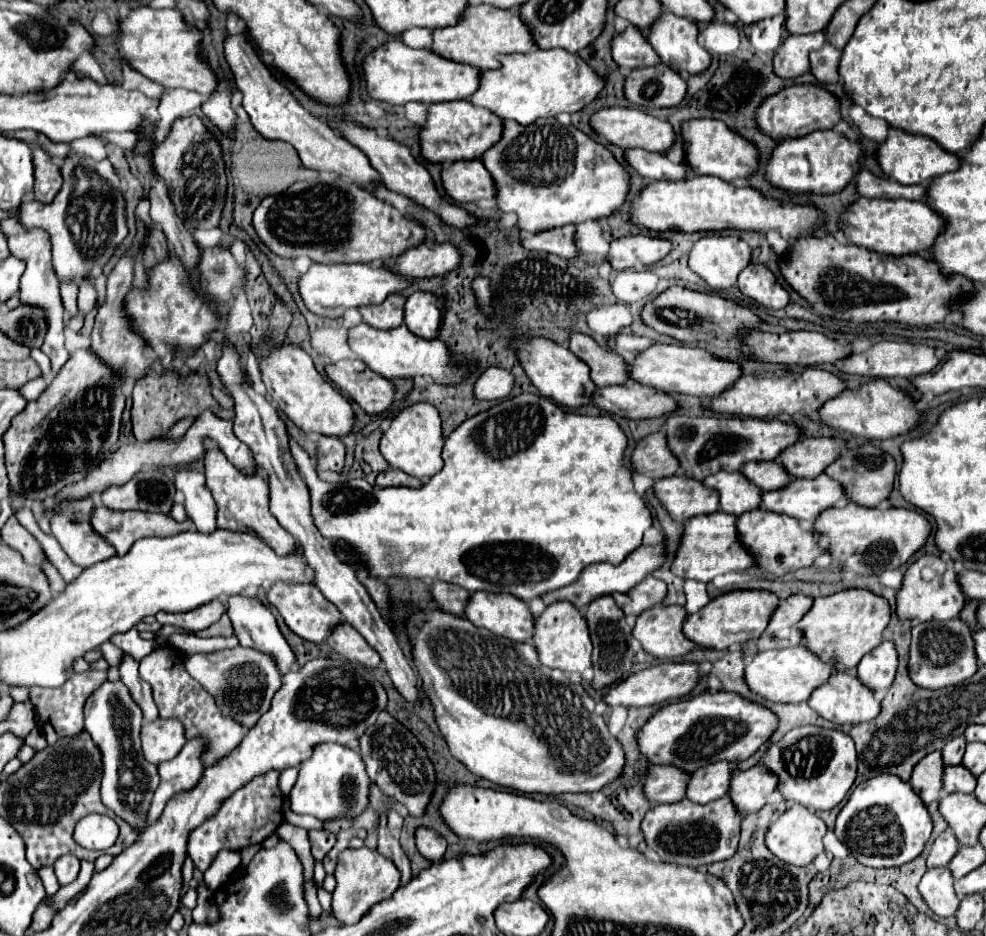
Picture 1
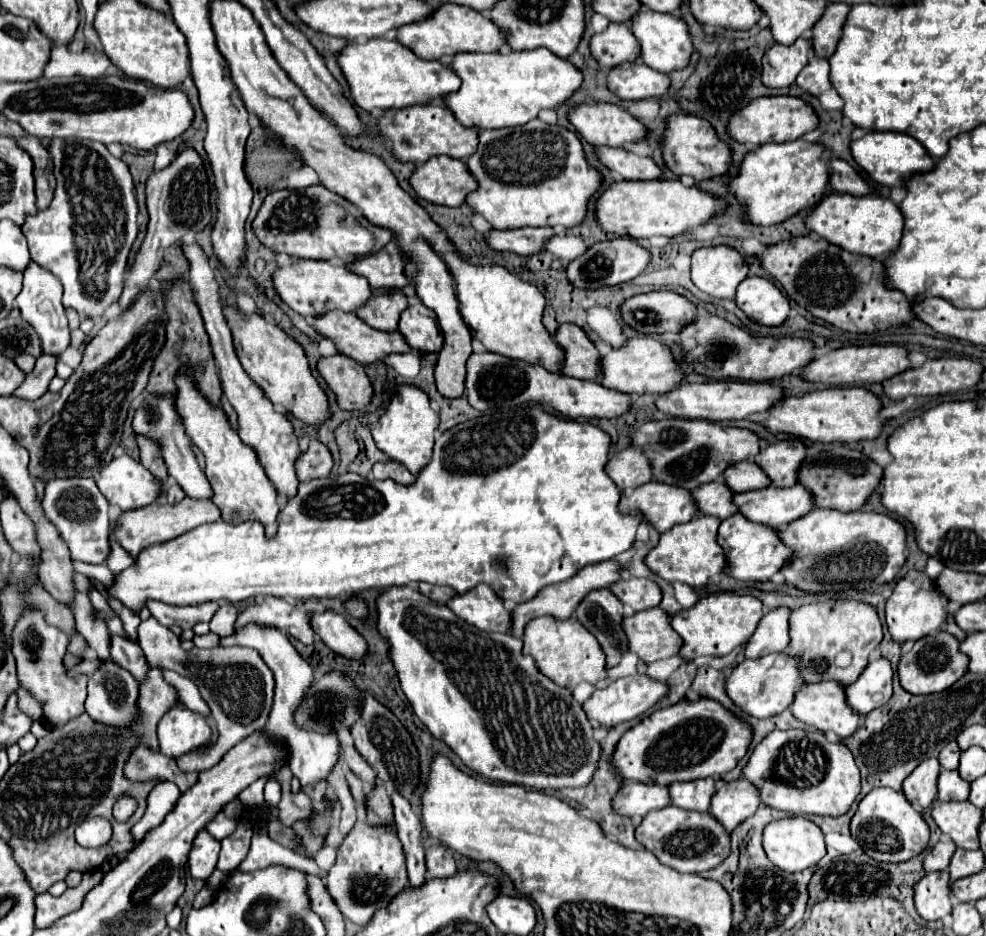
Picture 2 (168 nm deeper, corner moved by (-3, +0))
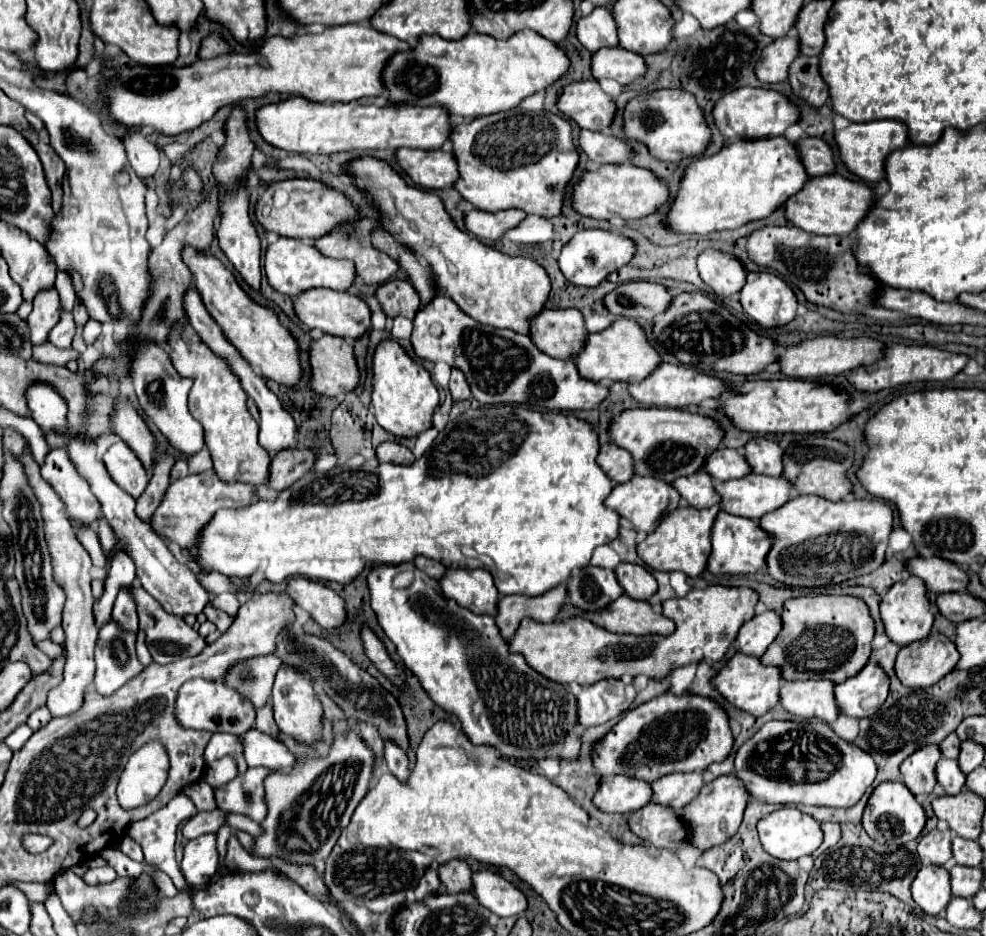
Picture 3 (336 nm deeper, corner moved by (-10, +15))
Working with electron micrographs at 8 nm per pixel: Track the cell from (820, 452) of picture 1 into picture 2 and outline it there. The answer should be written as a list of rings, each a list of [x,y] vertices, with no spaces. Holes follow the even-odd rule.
[[[781,440],[759,450],[753,462],[767,474],[771,486],[789,488],[797,482],[797,470],[805,458],[801,440]]]

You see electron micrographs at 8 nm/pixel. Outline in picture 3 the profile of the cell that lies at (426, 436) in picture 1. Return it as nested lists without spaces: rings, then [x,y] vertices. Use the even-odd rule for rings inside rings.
[[[382,341],[372,357],[374,363],[374,391],[372,409],[380,427],[396,437],[416,437],[432,427],[432,415],[438,407],[438,389],[430,373],[412,361],[398,341]]]

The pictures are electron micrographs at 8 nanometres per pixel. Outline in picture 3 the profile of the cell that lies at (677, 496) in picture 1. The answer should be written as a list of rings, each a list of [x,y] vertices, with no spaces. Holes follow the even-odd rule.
[[[634,475],[628,483],[616,485],[606,499],[606,505],[610,509],[614,509],[618,515],[630,519],[634,523],[634,527],[642,533],[652,533],[658,527],[658,523],[662,521],[662,517],[668,511],[678,509],[680,503],[682,503],[682,497],[670,483],[658,481],[654,477],[638,477],[638,475]]]

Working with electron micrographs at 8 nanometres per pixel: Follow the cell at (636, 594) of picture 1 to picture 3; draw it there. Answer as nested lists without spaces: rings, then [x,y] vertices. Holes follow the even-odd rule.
[[[620,563],[616,567],[616,577],[624,589],[634,599],[650,599],[658,591],[658,583],[652,577],[652,573],[642,565],[632,563]]]

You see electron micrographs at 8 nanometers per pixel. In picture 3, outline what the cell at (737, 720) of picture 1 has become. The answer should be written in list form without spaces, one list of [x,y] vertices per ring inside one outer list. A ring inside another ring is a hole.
[[[664,693],[622,715],[610,733],[596,743],[594,765],[604,777],[622,773],[652,783],[676,771],[704,771],[712,763],[724,761],[732,745],[730,717],[718,701],[694,693]]]

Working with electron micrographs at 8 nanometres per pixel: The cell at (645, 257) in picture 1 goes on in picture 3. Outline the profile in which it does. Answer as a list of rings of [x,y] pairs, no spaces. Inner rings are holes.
[[[584,229],[584,231],[578,231],[562,247],[562,255],[560,255],[558,263],[560,263],[564,277],[570,283],[582,285],[582,287],[596,287],[610,273],[628,265],[634,255],[636,255],[636,243],[632,239],[618,235],[618,233],[612,233],[612,231],[606,231],[606,229]]]

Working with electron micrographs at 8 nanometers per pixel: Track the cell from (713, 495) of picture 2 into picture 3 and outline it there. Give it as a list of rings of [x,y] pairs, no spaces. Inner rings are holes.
[[[700,469],[698,473],[692,473],[690,477],[680,477],[672,485],[678,489],[682,499],[692,507],[704,509],[704,507],[722,503],[722,497],[714,487],[714,479],[708,473],[704,473],[704,469]]]

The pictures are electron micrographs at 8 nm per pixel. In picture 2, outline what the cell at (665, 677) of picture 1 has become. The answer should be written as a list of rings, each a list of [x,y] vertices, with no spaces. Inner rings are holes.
[[[635,674],[635,676],[627,676],[627,678],[619,678],[619,680],[611,682],[609,688],[595,690],[591,694],[591,698],[583,702],[583,710],[587,712],[587,718],[591,722],[597,722],[597,724],[601,724],[605,728],[613,728],[613,726],[617,726],[621,722],[627,722],[627,720],[633,720],[635,716],[645,714],[665,694],[667,694],[667,684],[655,682],[649,676]]]

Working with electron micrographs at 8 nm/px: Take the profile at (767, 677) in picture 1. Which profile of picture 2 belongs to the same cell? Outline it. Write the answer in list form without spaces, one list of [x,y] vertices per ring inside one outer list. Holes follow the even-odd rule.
[[[775,652],[757,660],[743,660],[731,668],[731,674],[725,682],[725,692],[745,714],[753,718],[771,718],[791,706],[793,696],[801,686],[803,682],[797,672],[797,658],[791,658],[785,652]]]

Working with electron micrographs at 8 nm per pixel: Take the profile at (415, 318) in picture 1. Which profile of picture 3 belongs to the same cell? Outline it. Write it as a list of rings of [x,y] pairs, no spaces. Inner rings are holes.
[[[432,297],[422,305],[414,317],[412,347],[420,359],[438,363],[444,361],[450,367],[464,371],[472,389],[472,397],[482,405],[530,405],[540,409],[574,411],[594,409],[608,395],[610,389],[596,381],[586,381],[574,361],[560,361],[542,353],[528,335],[520,335],[508,329],[496,329],[474,321],[462,313],[458,305],[446,297]]]

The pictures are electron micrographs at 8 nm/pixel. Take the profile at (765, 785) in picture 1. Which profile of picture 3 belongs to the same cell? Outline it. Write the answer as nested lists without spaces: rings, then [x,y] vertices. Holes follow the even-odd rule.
[[[722,775],[722,777],[716,777],[712,783],[704,785],[702,793],[698,795],[698,801],[694,801],[694,805],[688,805],[686,811],[682,811],[684,821],[690,823],[694,847],[710,849],[724,843],[728,837],[732,837],[740,827],[748,799],[750,799],[750,793],[736,775]]]

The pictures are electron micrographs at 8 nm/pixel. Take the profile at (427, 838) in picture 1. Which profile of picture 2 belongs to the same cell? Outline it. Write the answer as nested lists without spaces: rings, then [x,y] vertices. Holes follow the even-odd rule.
[[[435,844],[429,846],[425,852],[427,858],[427,876],[429,878],[451,878],[457,872],[453,856],[447,852],[447,848]]]

